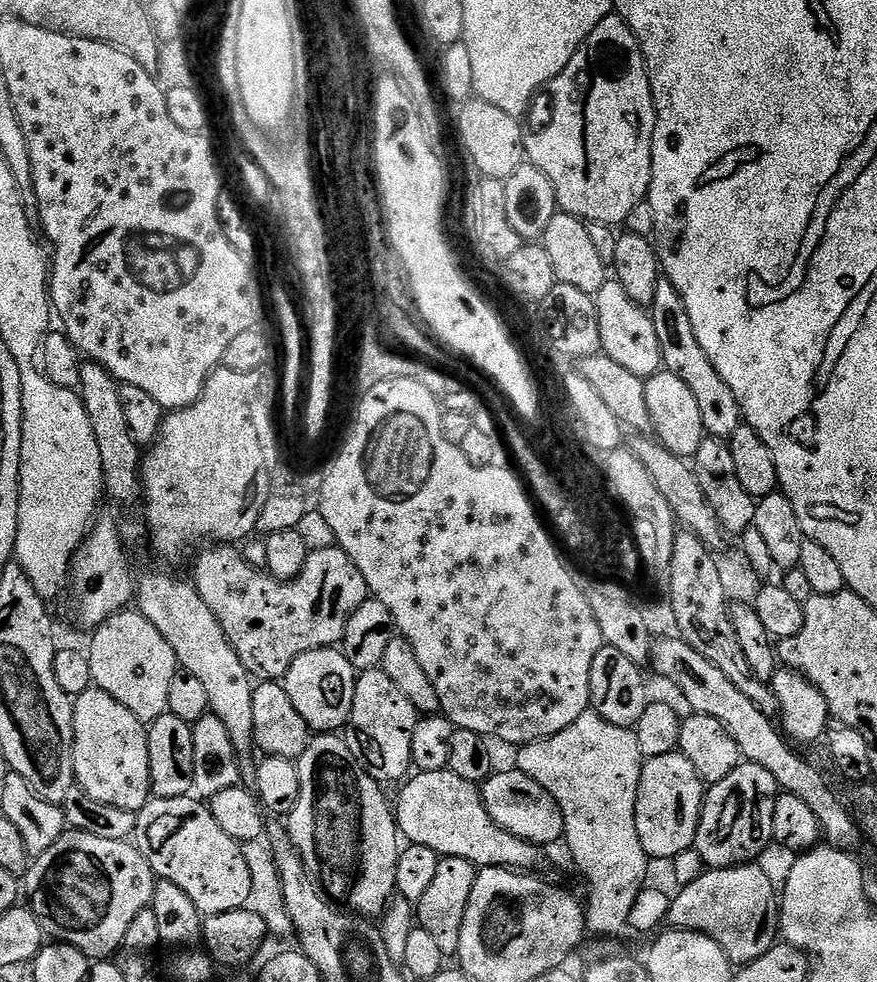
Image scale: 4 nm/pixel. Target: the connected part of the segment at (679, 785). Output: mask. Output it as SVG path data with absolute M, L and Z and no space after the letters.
M679 750L645 759L638 786L636 825L642 850L649 858L670 862L695 845L705 795L706 785L698 770L694 770L690 758L683 756Z

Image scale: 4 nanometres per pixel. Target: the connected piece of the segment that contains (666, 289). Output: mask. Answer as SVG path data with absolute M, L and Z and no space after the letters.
M667 278L660 279L657 289L654 290L650 315L662 346L663 367L669 372L686 374L688 385L694 390L699 409L702 410L705 433L714 440L731 441L735 431L742 427L738 398L734 398L734 390L730 390L730 386L716 372L716 366L706 350L702 350L702 342L698 342L698 334L694 334L694 326L690 322L690 313L686 311L686 302L682 302L682 294L678 294L674 282Z

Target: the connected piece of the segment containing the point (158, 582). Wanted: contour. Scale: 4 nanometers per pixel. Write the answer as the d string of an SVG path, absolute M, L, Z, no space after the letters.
M144 572L141 576L139 573L134 584L135 607L150 621L154 630L158 630L158 634L170 642L177 665L183 671L194 674L194 678L206 686L211 715L222 718L226 730L230 730L234 750L241 758L248 758L254 752L254 677L248 673L246 666L242 666L214 610L202 602L195 583L185 580L179 580L168 572Z

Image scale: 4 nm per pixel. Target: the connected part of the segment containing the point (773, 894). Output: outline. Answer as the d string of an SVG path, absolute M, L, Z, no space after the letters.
M756 862L705 870L690 886L680 888L677 893L672 896L667 923L681 932L701 932L718 942L733 965L754 962L754 958L762 958L762 954L777 943L780 930L778 890Z

